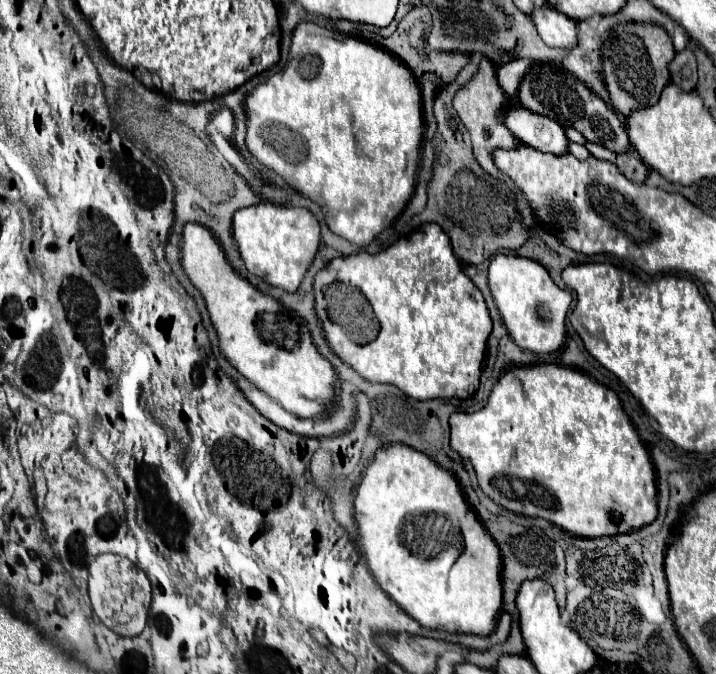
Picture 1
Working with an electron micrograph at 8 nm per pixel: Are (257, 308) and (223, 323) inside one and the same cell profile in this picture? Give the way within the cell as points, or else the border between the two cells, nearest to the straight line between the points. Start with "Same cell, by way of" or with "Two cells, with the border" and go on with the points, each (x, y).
Same cell, by way of (251, 311)

